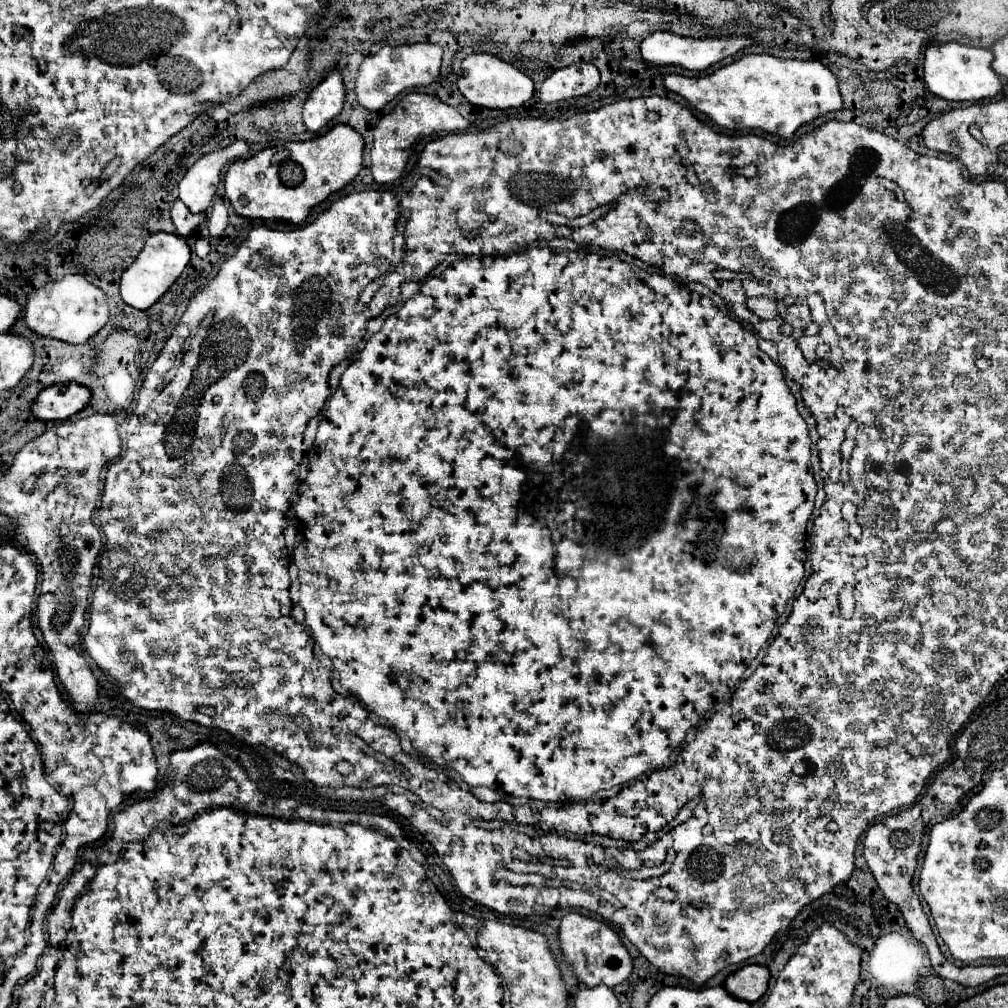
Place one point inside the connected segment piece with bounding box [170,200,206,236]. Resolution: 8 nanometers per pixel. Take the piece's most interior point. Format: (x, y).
(185, 221)

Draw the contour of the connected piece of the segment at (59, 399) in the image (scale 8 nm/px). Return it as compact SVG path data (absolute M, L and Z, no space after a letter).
M56 384L44 388L32 402L30 412L38 420L66 420L90 400L90 390L80 384Z

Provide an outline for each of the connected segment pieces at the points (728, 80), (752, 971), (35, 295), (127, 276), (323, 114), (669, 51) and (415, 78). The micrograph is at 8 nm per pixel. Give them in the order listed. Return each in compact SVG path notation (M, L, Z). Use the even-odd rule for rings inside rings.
M744 54L740 60L716 70L710 76L664 76L670 92L684 96L696 110L704 112L722 128L762 130L790 138L802 124L826 112L842 110L836 76L818 60L790 60L770 54Z
M758 964L744 966L726 978L724 988L734 998L742 998L744 1002L754 1002L766 992L768 978L770 972L766 966L758 966Z
M68 274L58 282L32 290L24 306L24 322L32 332L70 344L82 344L94 336L108 322L108 314L106 294L80 274Z
M166 232L152 234L146 240L142 252L122 274L122 282L120 282L122 300L128 306L138 308L138 310L150 308L174 284L174 280L184 272L188 262L190 262L190 248L184 238L180 238L176 234L166 234Z
M332 72L306 98L306 104L302 110L306 128L310 132L318 132L332 118L336 118L342 112L344 96L346 96L346 92L344 92L342 76L340 76L340 72Z
M654 32L646 40L642 40L640 52L642 52L642 58L654 66L676 64L688 70L706 70L712 64L720 62L722 58L732 56L750 44L754 44L754 40L750 36L740 36L740 34L730 34L724 38L690 38L690 36L678 36L674 32Z
M416 42L416 44L400 44L400 46L384 46L380 52L368 56L356 76L356 98L360 106L368 110L380 110L398 94L418 88L430 86L436 82L442 66L442 46L430 42Z

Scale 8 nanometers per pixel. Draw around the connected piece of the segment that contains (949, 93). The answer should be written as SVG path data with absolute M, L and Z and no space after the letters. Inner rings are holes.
M956 42L930 46L924 54L924 82L926 88L944 100L982 100L992 98L1002 90L1002 82L992 70L994 54L984 48L962 46Z

